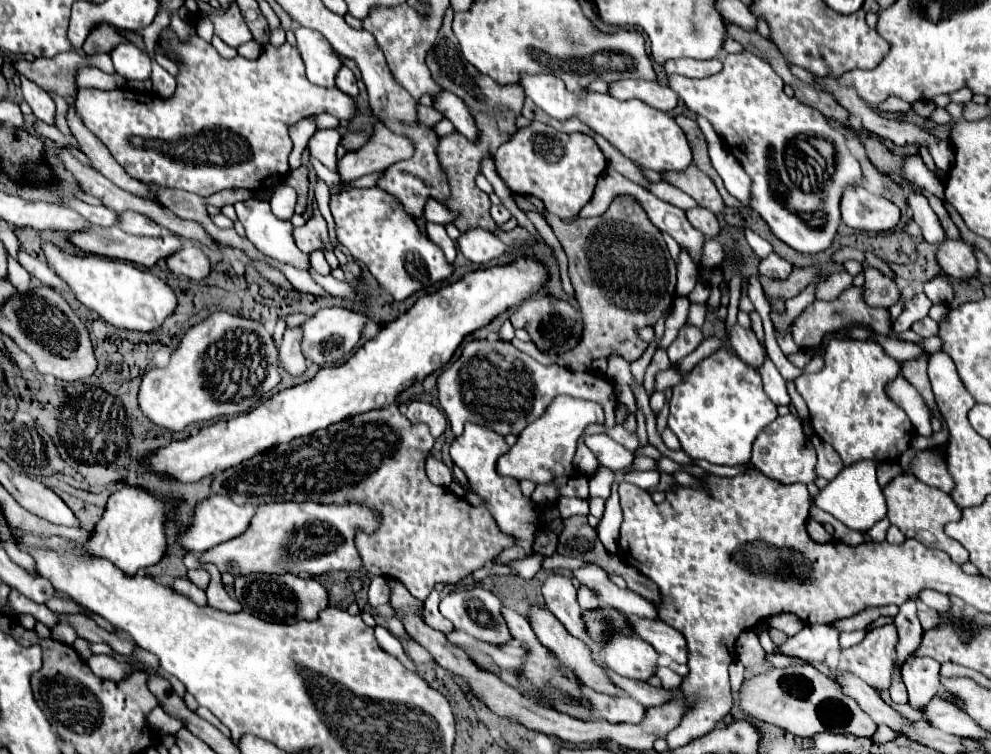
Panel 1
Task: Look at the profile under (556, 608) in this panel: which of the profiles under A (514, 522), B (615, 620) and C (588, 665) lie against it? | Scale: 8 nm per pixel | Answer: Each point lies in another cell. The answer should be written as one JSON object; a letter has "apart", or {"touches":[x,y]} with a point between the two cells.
{"A":"apart","B":{"touches":[587,634]},"C":{"touches":[574,635]}}

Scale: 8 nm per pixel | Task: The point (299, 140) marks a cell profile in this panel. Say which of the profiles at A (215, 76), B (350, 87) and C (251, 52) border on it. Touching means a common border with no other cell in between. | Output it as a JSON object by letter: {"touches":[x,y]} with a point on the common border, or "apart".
{"A":{"touches":[291,139]},"B":"apart","C":"apart"}

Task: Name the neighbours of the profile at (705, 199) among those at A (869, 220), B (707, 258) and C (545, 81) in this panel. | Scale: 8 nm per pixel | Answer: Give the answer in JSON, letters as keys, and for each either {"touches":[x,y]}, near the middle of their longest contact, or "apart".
{"A":"apart","B":"apart","C":{"touches":[679,171]}}

